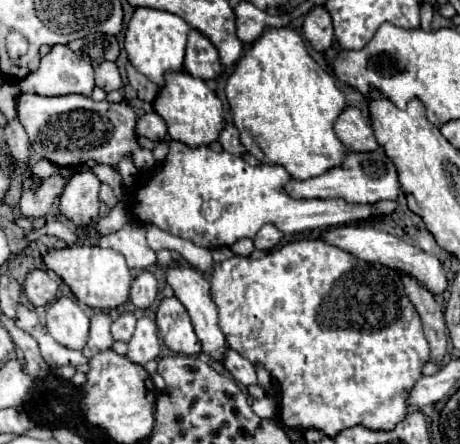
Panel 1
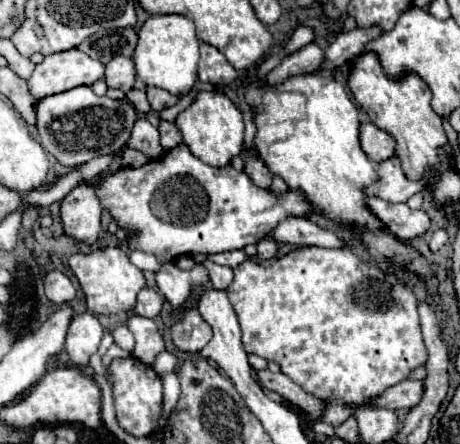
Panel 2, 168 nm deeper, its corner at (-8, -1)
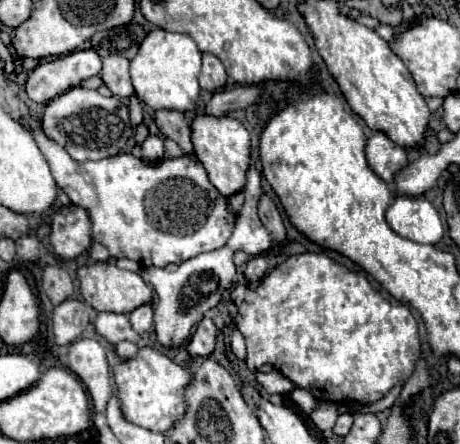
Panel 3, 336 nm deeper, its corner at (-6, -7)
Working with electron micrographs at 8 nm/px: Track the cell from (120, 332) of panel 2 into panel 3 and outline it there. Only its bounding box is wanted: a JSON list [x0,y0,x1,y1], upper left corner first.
[116,342,138,360]

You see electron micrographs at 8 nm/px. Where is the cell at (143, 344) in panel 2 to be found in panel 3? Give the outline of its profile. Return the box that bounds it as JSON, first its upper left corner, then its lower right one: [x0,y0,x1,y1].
[94,312,138,344]

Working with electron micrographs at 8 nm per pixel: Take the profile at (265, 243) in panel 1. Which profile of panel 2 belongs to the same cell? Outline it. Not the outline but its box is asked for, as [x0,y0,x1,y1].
[258,236,278,260]

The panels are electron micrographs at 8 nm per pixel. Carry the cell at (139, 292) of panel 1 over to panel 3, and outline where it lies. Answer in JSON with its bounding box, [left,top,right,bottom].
[128,304,154,334]

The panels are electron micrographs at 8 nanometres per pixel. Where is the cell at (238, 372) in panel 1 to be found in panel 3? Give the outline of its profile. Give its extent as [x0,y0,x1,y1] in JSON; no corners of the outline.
[290,388,316,414]

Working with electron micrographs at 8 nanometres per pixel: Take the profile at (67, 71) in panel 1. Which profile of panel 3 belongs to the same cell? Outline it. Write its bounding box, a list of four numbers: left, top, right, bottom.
[26,48,102,104]

